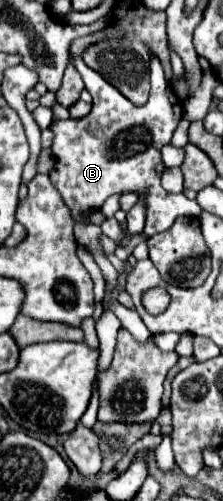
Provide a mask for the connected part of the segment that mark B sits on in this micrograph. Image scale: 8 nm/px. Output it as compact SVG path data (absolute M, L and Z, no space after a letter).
M90 36L76 38L70 46L70 52L76 70L80 72L85 88L92 96L92 110L84 118L54 118L50 124L54 134L52 154L56 162L48 176L68 206L72 220L86 224L90 212L100 210L104 200L116 192L146 194L146 236L168 230L178 216L198 216L202 210L194 200L188 200L182 194L164 194L166 190L160 186L160 174L164 172L160 148L170 142L172 132L184 114L184 108L170 82L164 78L159 59L155 56L150 59L150 100L146 106L134 106L98 72L90 70L80 60L82 50L90 44Z

